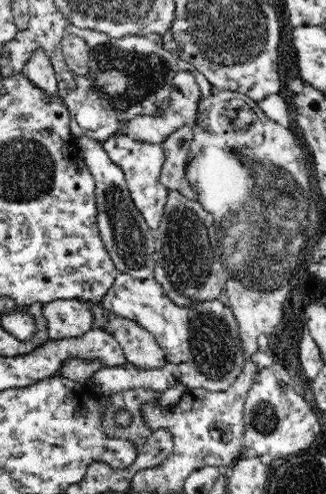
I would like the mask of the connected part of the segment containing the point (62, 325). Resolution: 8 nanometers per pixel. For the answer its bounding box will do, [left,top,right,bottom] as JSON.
[42,299,94,340]

